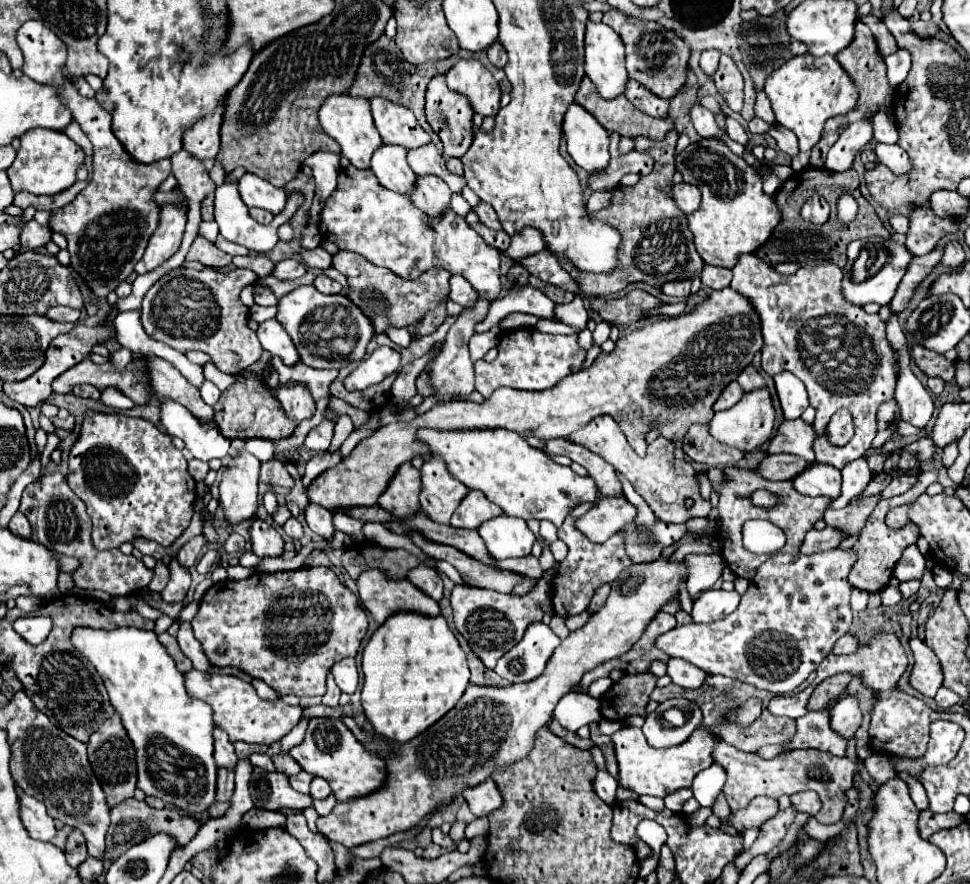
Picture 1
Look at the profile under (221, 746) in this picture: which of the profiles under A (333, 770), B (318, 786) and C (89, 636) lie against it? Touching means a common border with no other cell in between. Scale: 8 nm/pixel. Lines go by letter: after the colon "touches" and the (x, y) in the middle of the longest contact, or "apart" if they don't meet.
A: apart
B: apart
C: touches (213, 749)

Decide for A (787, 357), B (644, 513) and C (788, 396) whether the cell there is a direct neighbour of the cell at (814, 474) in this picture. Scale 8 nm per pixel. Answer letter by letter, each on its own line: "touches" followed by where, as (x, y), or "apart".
A: touches (828, 464)
B: apart
C: apart

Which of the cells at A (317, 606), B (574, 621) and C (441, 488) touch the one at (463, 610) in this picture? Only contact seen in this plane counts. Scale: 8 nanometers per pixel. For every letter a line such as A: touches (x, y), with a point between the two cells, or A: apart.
A: apart
B: apart
C: apart

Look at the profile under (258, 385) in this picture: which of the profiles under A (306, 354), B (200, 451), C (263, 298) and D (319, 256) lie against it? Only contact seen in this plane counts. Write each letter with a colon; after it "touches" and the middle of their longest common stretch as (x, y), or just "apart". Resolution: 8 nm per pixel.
A: apart
B: touches (223, 434)
C: apart
D: apart

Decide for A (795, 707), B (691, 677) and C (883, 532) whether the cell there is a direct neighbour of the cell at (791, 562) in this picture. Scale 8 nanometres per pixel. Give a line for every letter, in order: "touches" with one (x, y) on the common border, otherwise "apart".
A: touches (782, 694)
B: touches (691, 663)
C: touches (850, 567)

